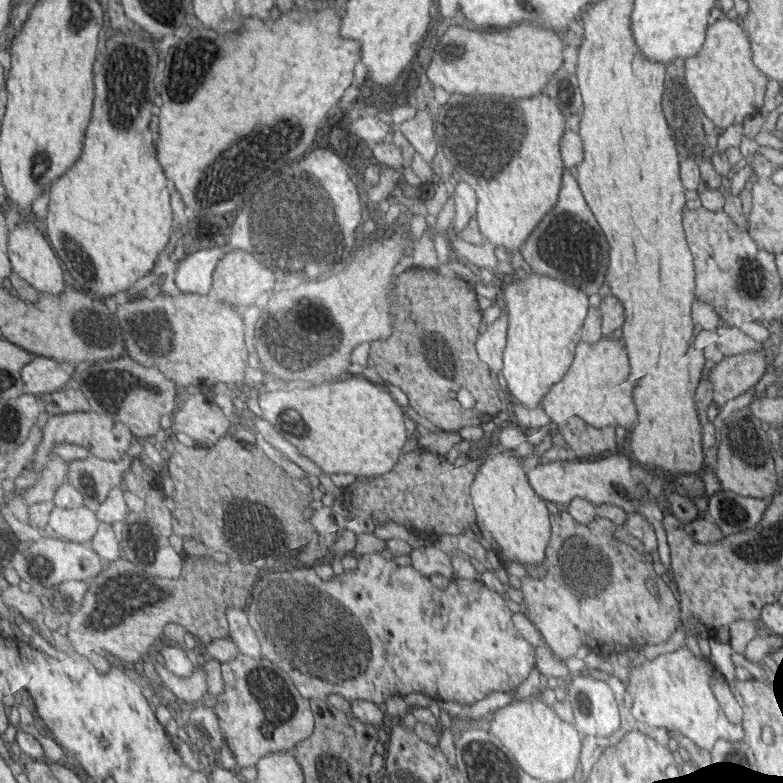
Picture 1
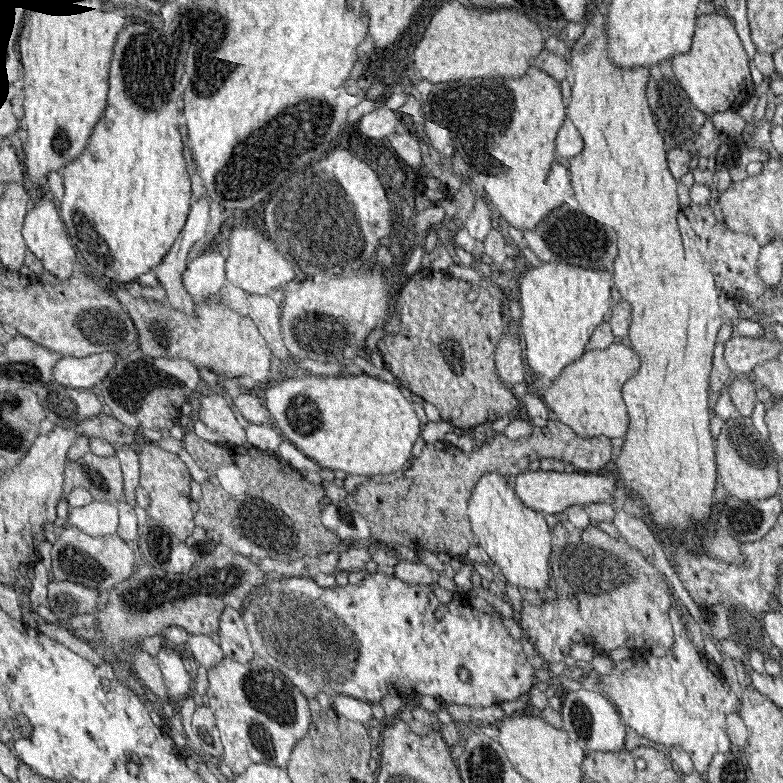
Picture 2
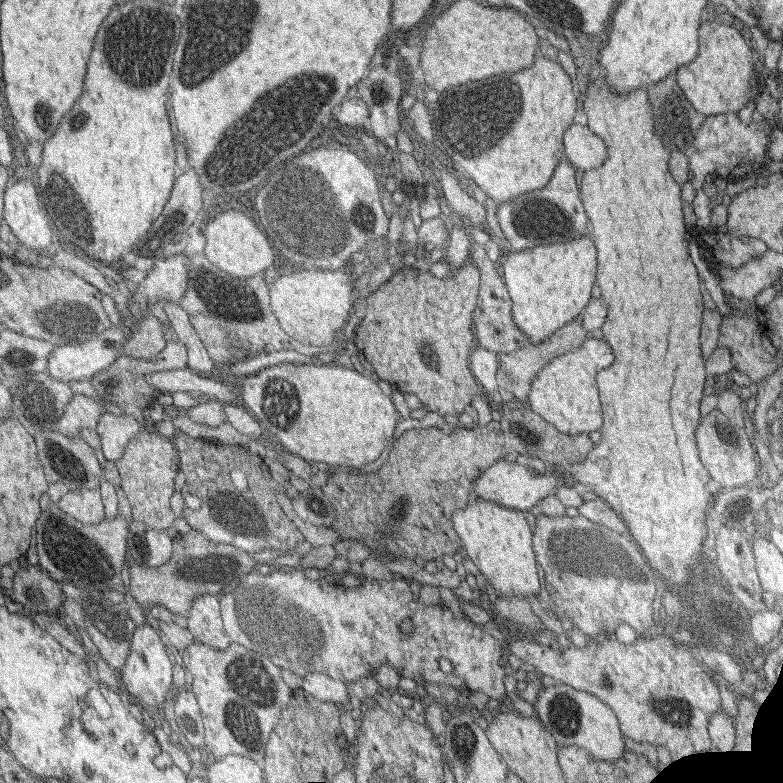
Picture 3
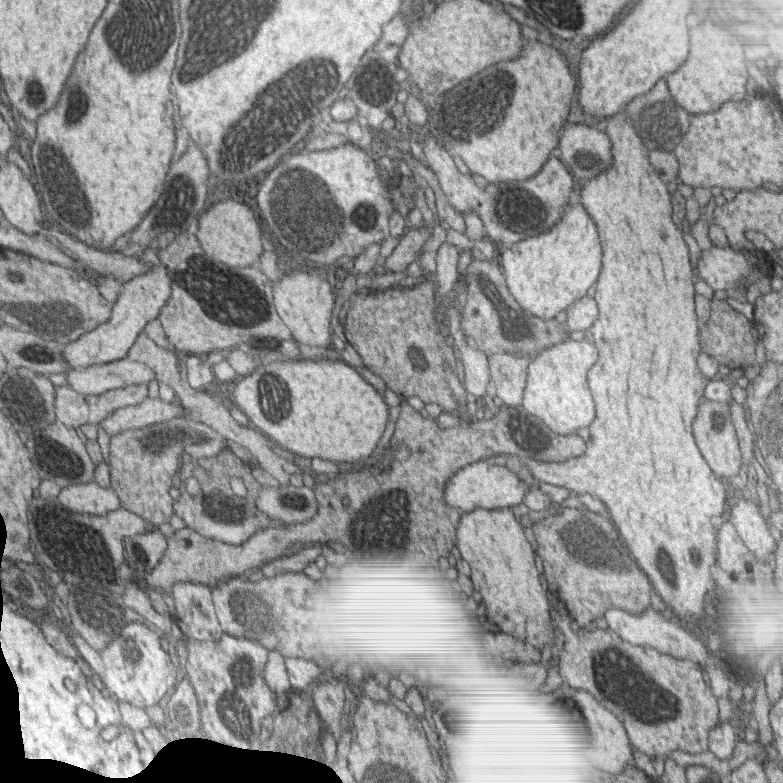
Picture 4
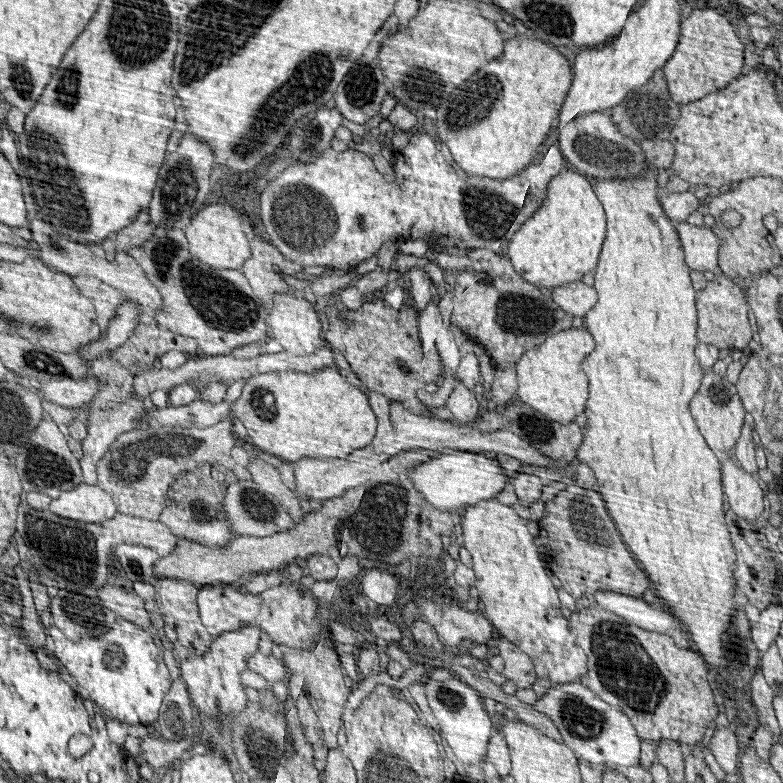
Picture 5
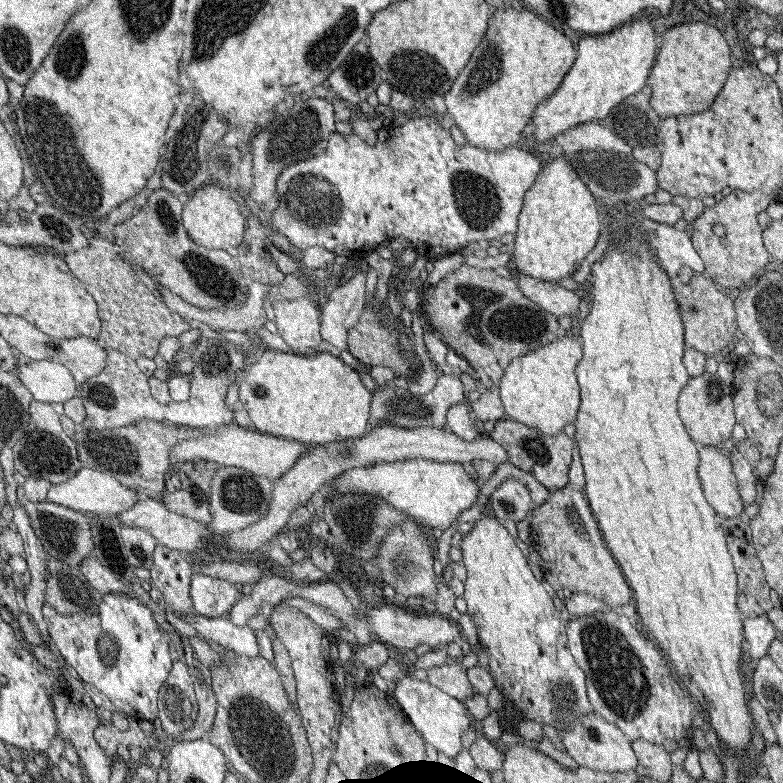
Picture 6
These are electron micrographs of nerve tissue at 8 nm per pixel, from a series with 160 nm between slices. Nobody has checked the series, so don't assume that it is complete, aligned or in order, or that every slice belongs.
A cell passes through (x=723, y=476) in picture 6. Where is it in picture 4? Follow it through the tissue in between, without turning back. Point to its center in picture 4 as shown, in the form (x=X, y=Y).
(x=746, y=515)

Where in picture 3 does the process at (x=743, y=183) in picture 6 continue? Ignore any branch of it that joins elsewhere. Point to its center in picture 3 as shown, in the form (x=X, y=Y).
(x=723, y=147)

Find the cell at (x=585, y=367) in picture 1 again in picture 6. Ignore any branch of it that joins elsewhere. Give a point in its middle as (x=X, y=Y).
(x=540, y=389)

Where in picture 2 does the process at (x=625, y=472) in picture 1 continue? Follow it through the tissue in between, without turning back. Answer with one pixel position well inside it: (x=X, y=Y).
(x=550, y=493)

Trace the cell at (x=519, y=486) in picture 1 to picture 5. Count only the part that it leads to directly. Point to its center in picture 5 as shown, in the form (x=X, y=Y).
(x=520, y=600)

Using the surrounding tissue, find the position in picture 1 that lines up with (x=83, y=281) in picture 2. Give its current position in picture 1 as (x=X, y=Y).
(x=61, y=280)

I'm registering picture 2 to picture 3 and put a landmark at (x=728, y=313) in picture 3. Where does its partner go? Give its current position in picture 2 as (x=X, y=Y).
(x=741, y=319)

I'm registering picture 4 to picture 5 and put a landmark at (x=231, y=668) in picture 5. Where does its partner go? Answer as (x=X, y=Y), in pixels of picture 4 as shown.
(x=236, y=657)

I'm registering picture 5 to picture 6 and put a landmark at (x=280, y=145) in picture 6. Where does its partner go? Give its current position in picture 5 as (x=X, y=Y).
(x=275, y=156)

